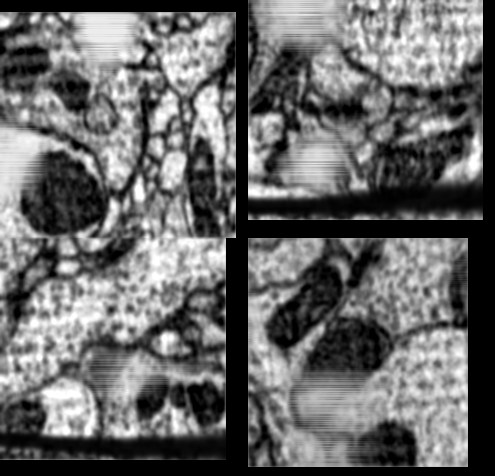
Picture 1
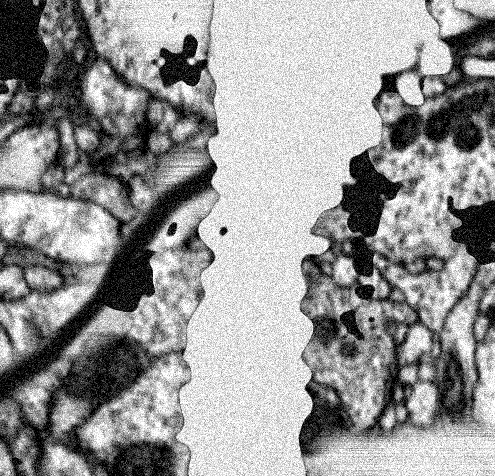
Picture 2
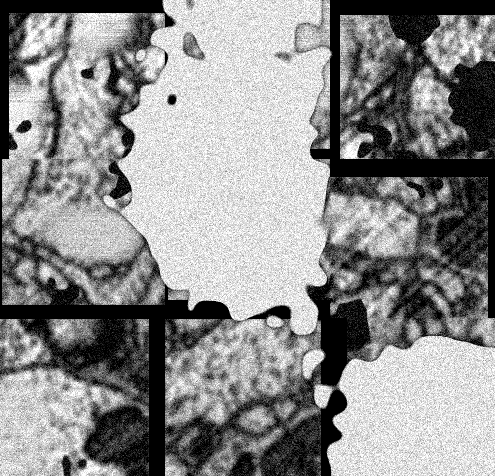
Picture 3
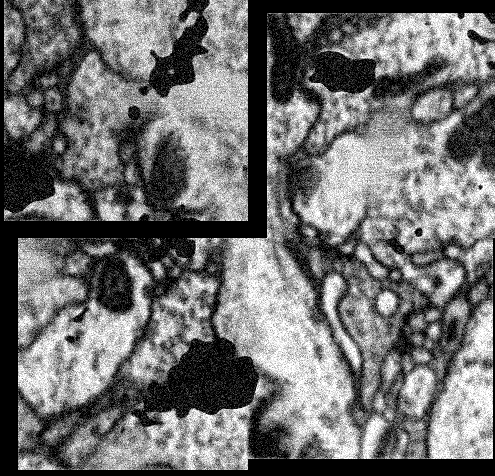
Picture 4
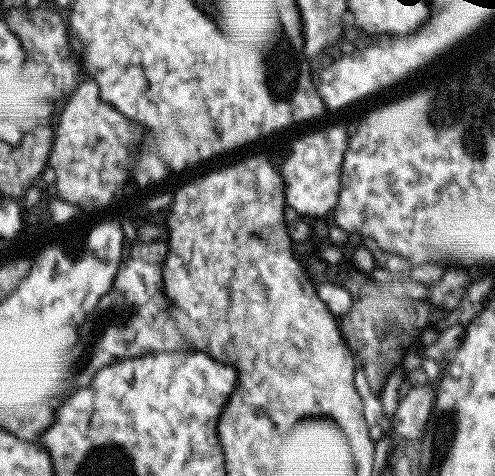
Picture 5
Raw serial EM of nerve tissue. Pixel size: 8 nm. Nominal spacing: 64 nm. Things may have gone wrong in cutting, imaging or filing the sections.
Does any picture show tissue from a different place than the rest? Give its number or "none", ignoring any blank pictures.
none

